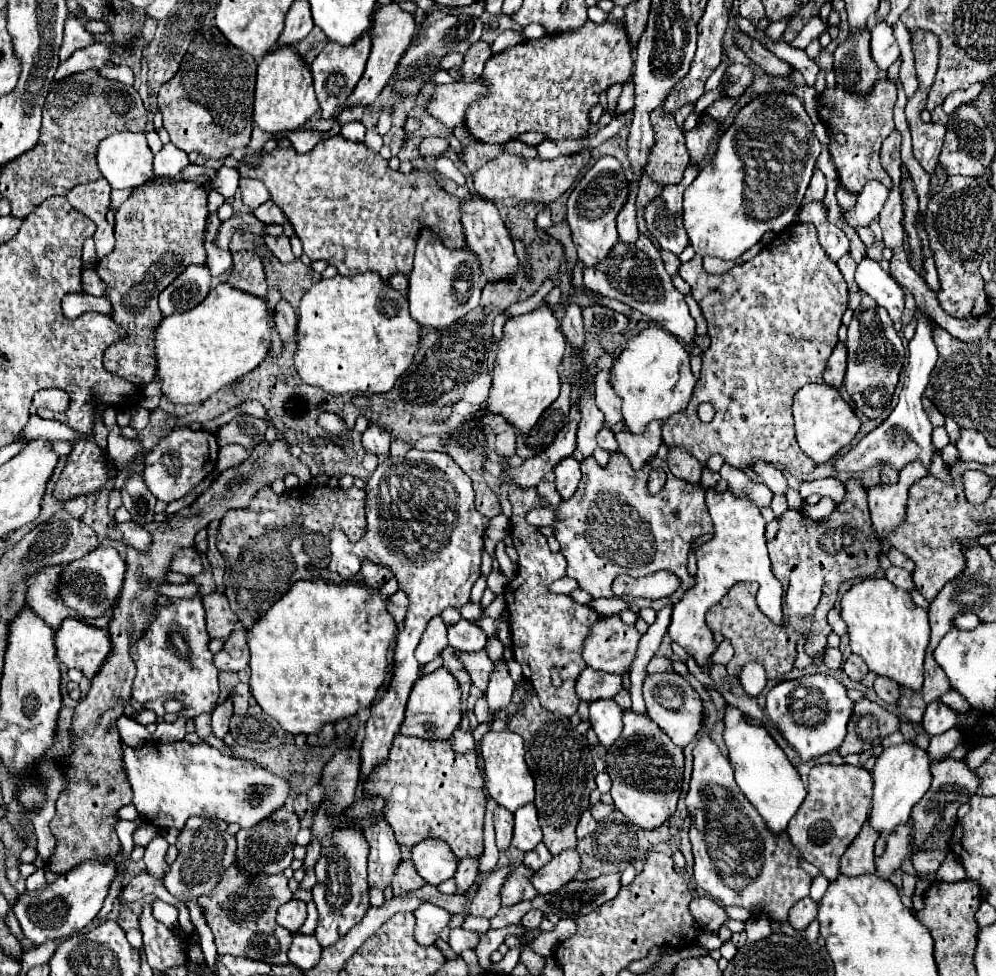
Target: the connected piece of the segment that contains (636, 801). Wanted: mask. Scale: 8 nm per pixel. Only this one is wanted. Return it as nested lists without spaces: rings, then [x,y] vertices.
[[[623,713],[623,733],[607,749],[605,763],[613,781],[613,803],[631,823],[641,829],[655,829],[675,813],[683,781],[683,749],[673,745],[647,715]]]

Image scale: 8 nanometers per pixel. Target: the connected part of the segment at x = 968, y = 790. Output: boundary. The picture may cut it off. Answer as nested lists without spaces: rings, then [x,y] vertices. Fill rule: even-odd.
[[[945,759],[939,761],[935,765],[931,765],[931,787],[929,791],[923,795],[923,799],[915,805],[915,809],[911,811],[911,827],[913,827],[913,847],[919,849],[929,835],[933,833],[943,833],[949,827],[955,825],[955,813],[959,809],[961,803],[971,799],[971,793],[975,793],[979,779],[975,777],[975,771],[971,771],[963,761],[955,761],[955,759]]]

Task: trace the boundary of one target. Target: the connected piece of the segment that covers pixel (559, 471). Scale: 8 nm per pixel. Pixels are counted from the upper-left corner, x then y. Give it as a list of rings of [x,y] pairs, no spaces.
[[[567,457],[563,461],[559,461],[553,469],[555,473],[555,485],[561,497],[571,497],[571,493],[575,493],[579,481],[581,481],[581,469],[579,469],[579,461],[573,457]]]

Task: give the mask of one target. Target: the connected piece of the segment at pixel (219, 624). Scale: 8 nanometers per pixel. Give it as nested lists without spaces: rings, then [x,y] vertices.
[[[223,593],[203,595],[203,607],[205,607],[205,621],[207,621],[209,637],[227,639],[239,623],[239,619],[229,607],[227,597]]]

